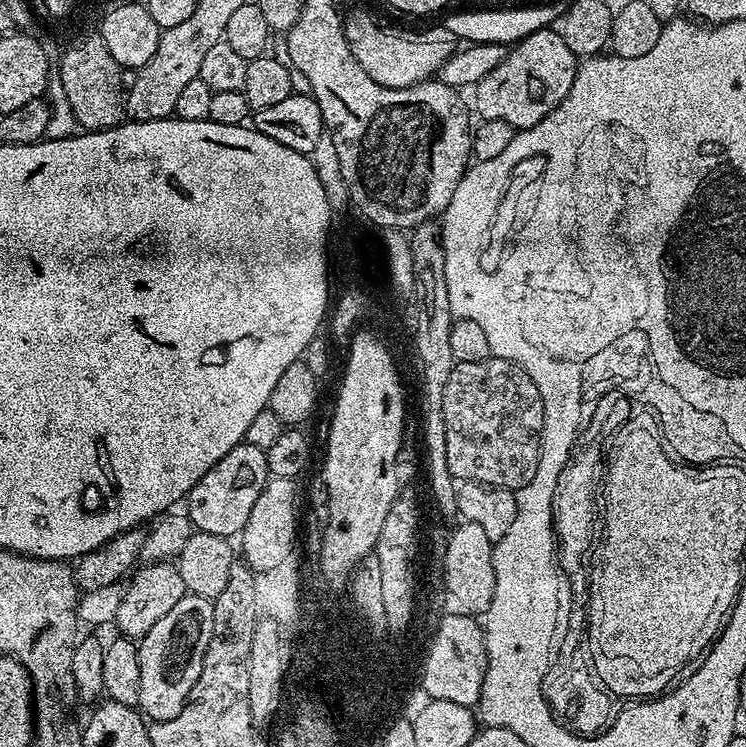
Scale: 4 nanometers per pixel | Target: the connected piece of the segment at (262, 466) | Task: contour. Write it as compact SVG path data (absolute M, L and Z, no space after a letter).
M246 443L234 446L234 450L230 450L230 454L226 454L226 458L214 462L214 466L210 466L210 470L206 470L206 474L202 474L202 478L188 492L186 514L190 518L193 529L206 534L218 534L229 538L239 537L246 526L246 518L250 518L250 510L254 510L254 501L258 499L258 494L262 494L268 479L270 479L268 454L265 449Z

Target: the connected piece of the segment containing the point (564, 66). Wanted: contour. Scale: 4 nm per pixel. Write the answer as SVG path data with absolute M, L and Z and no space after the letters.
M551 27L540 29L524 40L512 44L508 49L507 58L498 62L498 66L494 66L494 70L490 70L490 74L486 74L486 78L482 78L482 82L478 82L474 86L474 93L476 92L475 115L477 112L480 120L510 122L510 126L517 130L538 126L538 122L542 122L542 118L551 114L562 102L562 98L566 98L566 94L570 94L570 86L574 86L577 67L578 58L574 51L563 42L561 33Z

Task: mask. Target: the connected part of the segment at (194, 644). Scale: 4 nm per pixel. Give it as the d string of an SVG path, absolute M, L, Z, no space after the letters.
M188 592L178 598L178 603L159 622L150 626L148 633L139 637L142 682L138 708L149 721L169 720L182 714L182 706L186 706L198 674L202 674L202 658L206 658L210 634L214 634L212 601Z

